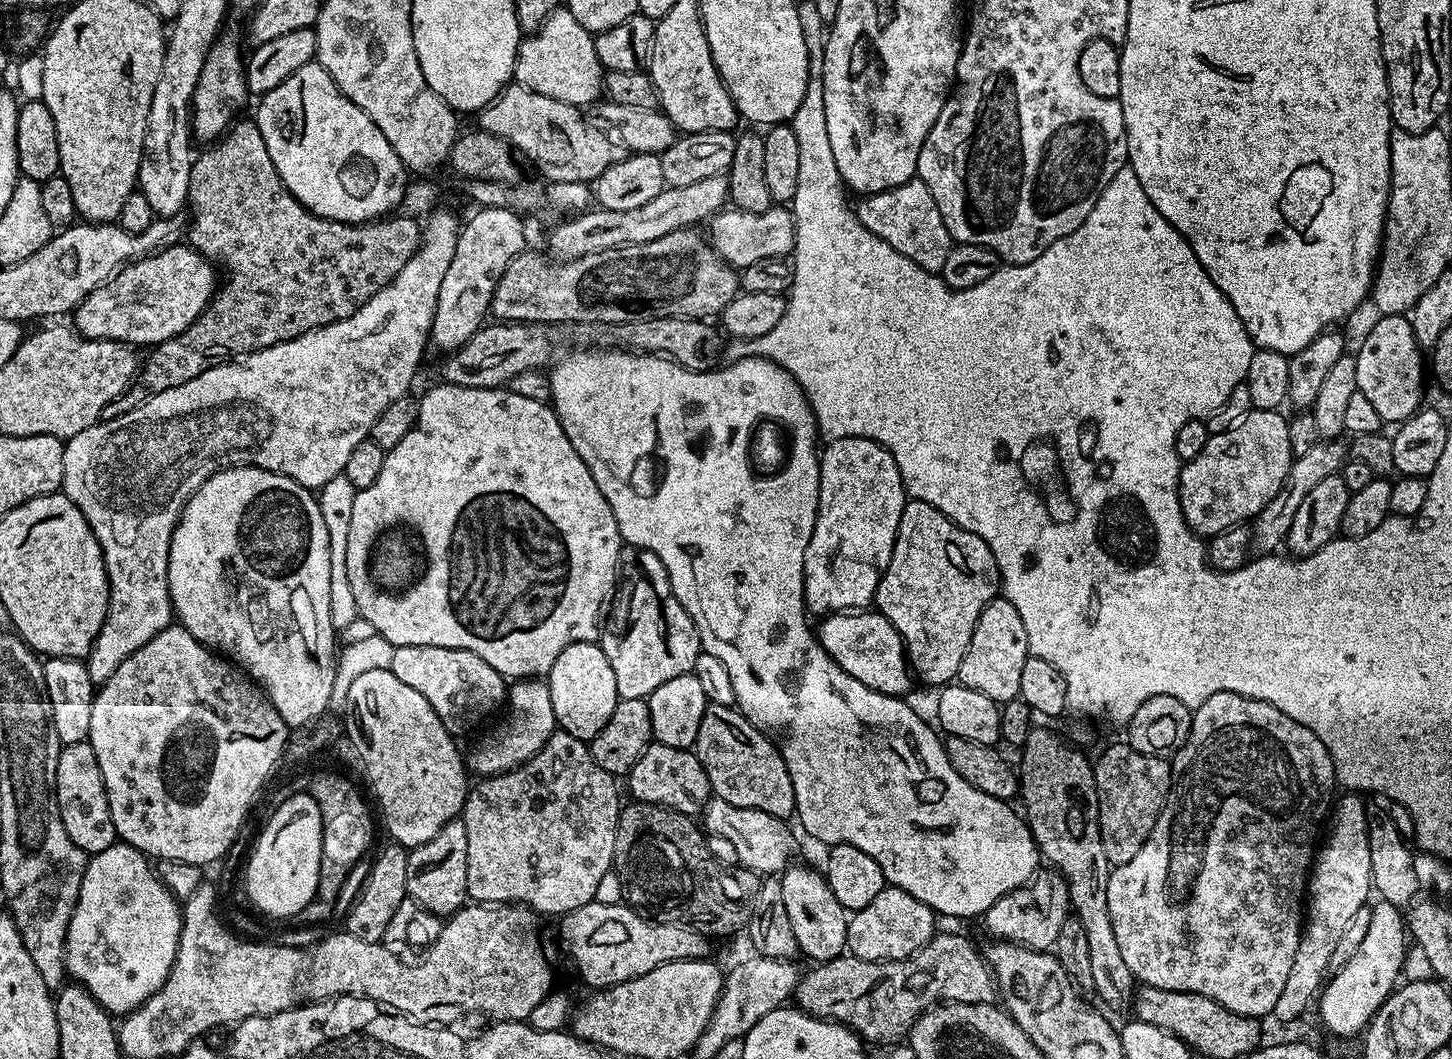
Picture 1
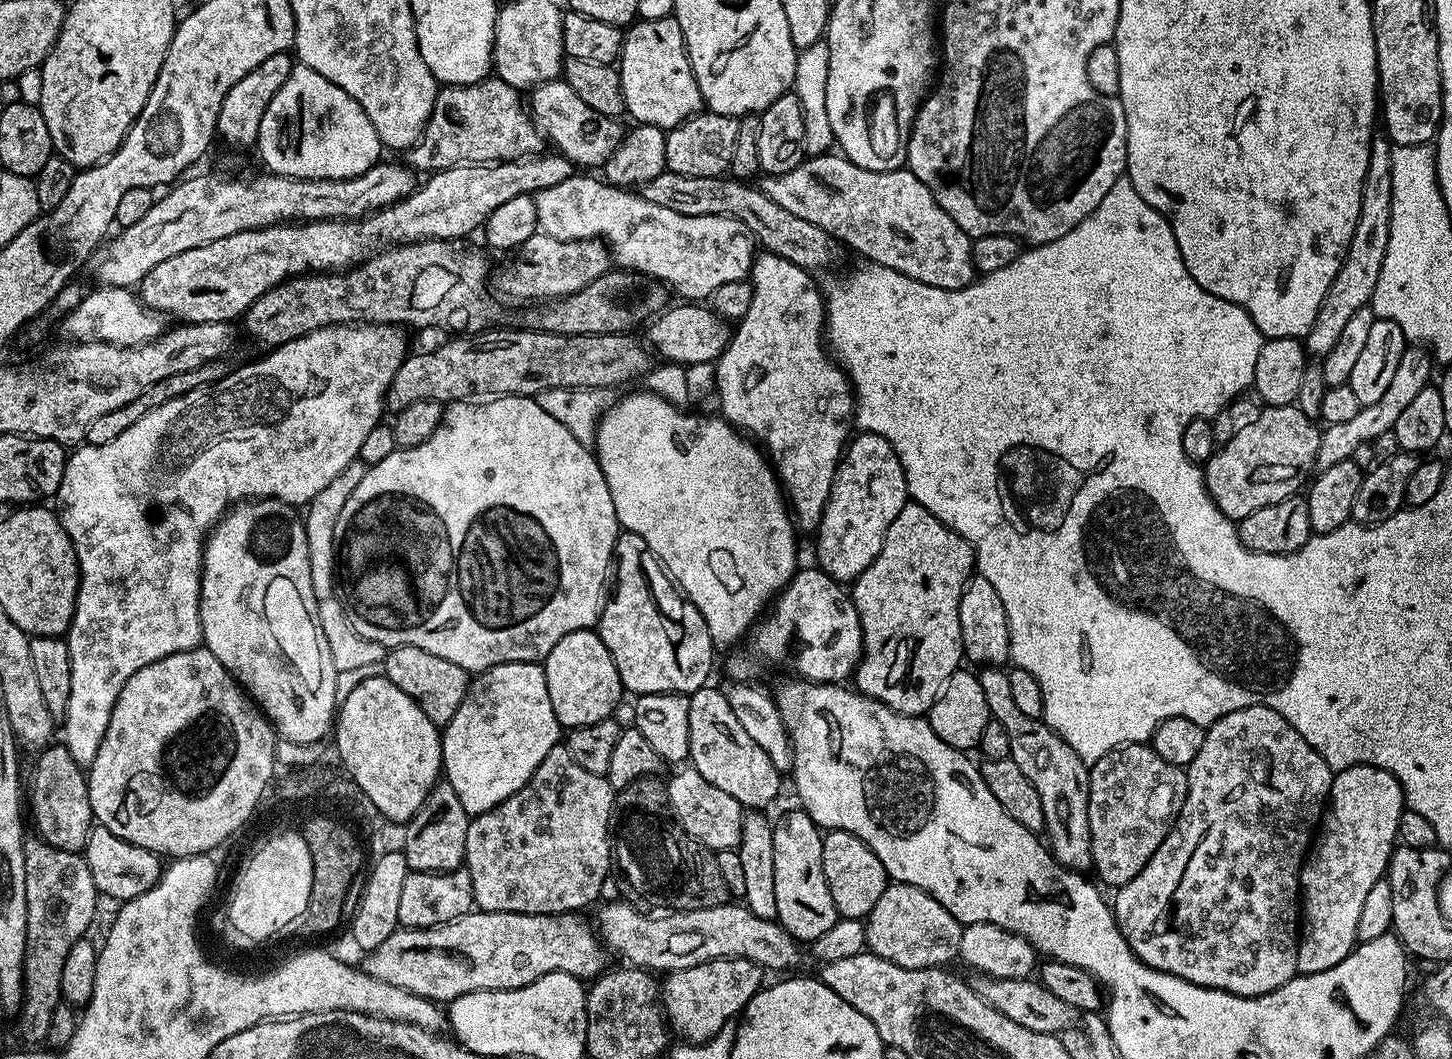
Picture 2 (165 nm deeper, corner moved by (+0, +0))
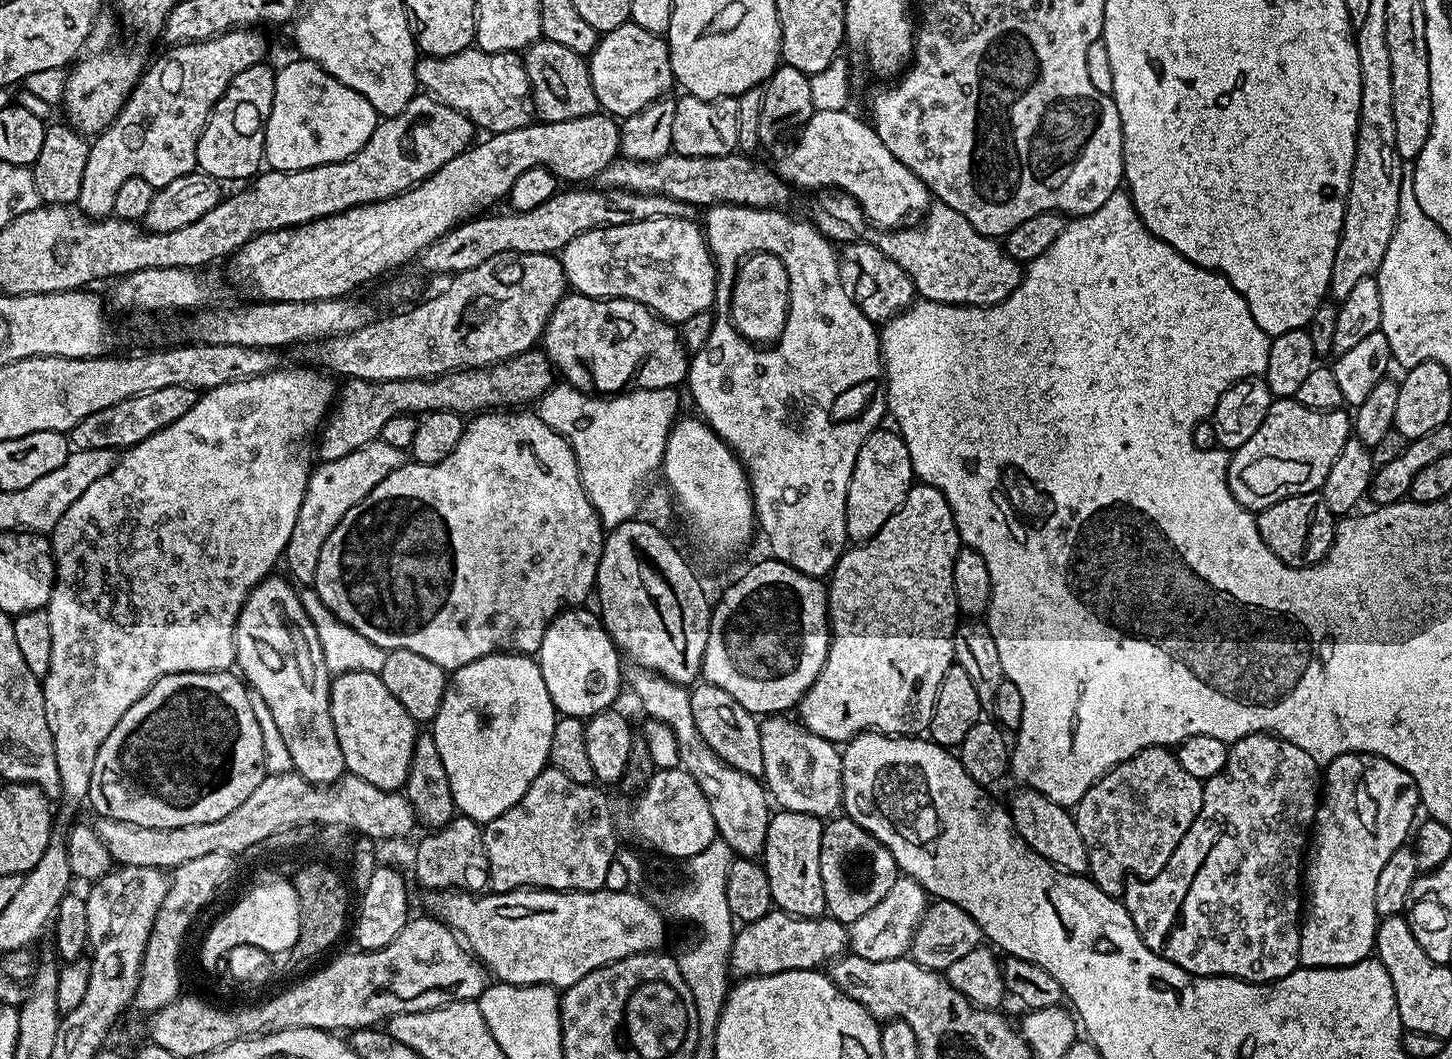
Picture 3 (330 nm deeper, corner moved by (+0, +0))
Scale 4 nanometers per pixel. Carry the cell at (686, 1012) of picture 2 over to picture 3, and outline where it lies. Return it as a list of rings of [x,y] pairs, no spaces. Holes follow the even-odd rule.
[[[773,910],[762,918],[743,925],[733,935],[728,967],[731,975],[736,978],[769,976],[803,968],[816,970],[845,955],[849,944],[847,927],[838,920],[831,918],[811,920]]]

